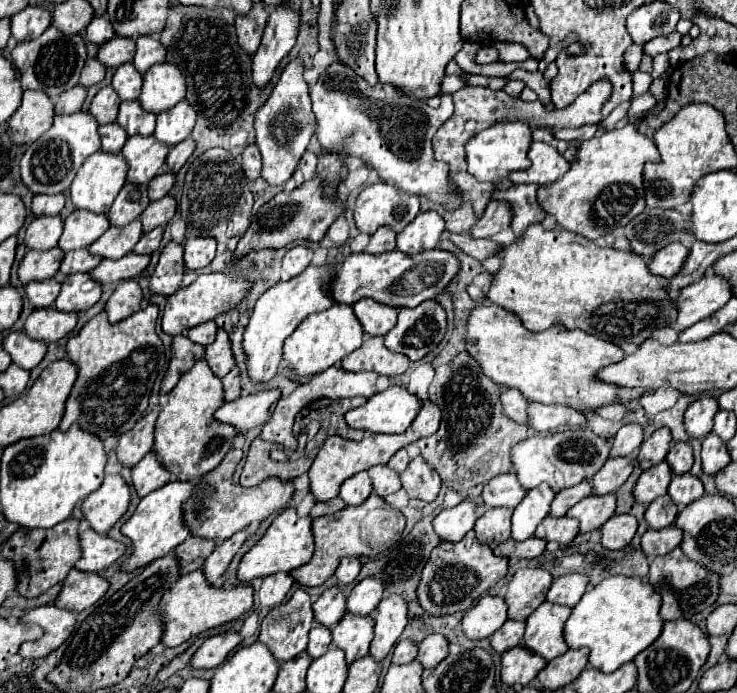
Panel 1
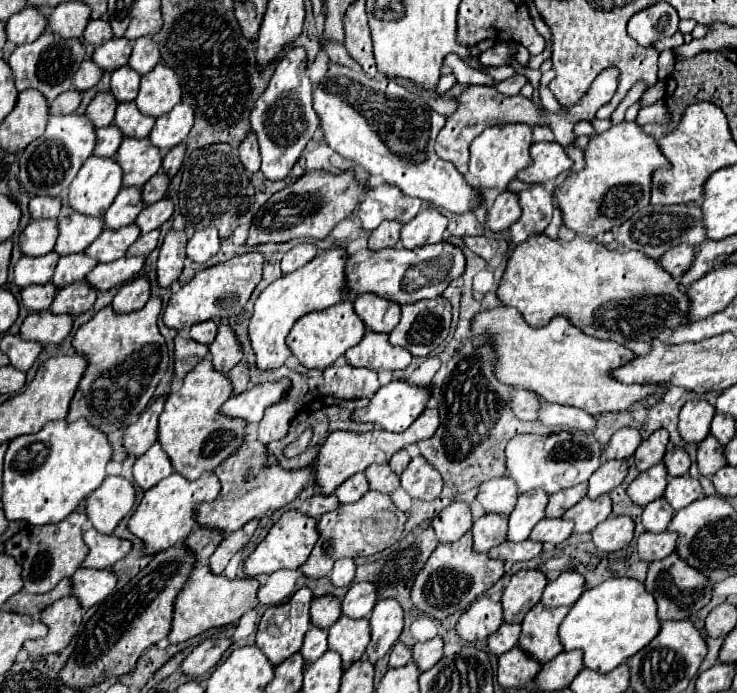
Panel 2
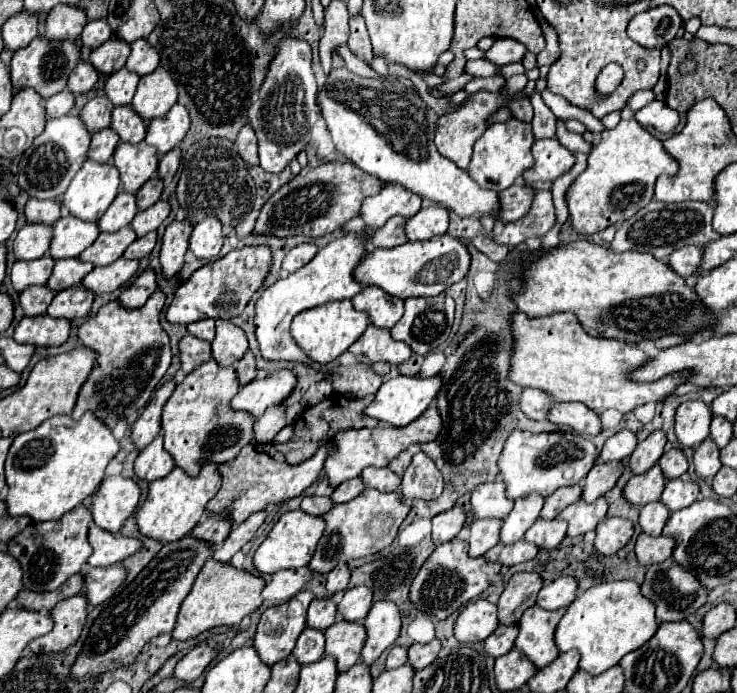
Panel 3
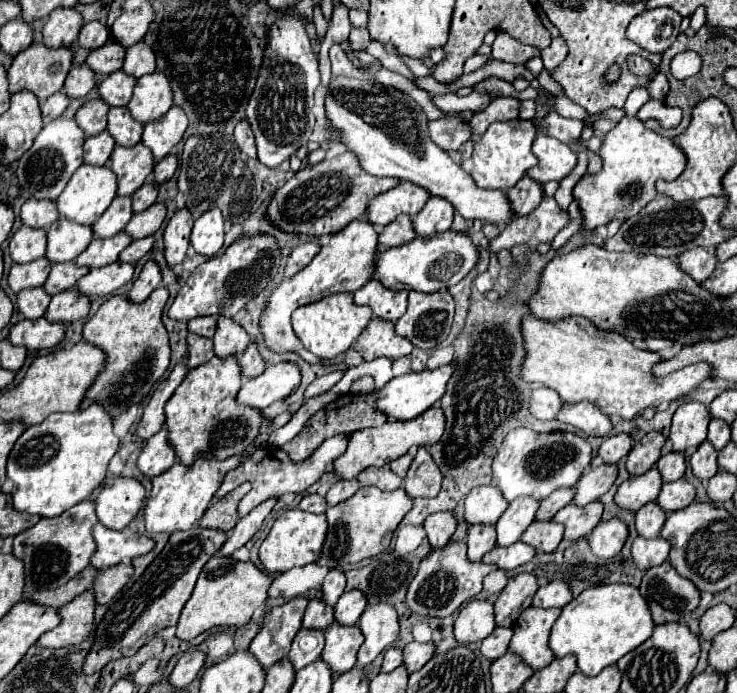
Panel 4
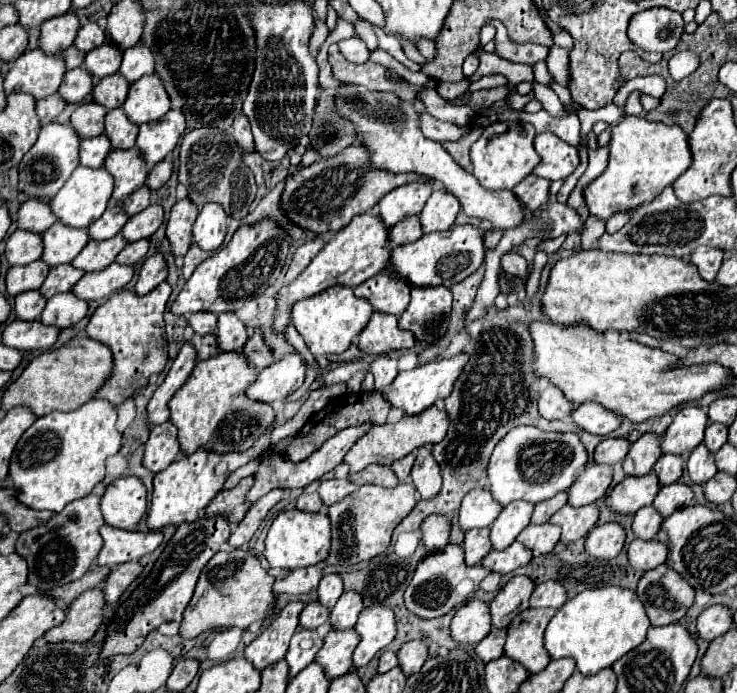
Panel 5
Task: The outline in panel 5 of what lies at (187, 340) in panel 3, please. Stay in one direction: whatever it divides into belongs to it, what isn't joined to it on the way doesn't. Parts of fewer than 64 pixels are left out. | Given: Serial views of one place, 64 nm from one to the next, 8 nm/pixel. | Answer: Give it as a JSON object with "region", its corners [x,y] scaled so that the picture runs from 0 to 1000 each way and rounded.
{"region":[[[263,482],[261,496],[266,496],[266,505],[269,505],[269,519],[288,517],[288,514],[293,514],[293,511],[299,508],[299,502],[296,502],[296,496],[293,496],[293,485],[290,485],[290,482],[282,482],[282,485]]]}

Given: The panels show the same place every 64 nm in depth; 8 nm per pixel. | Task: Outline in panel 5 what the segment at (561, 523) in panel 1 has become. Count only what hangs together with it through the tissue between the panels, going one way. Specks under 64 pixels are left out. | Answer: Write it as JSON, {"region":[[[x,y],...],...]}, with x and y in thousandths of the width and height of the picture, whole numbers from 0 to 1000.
{"region":[[[735,756],[735,759],[714,759],[706,773],[700,776],[706,785],[711,785],[716,794],[733,797],[733,799],[746,799],[754,788],[754,782],[760,779],[760,762],[754,762],[752,756]]]}

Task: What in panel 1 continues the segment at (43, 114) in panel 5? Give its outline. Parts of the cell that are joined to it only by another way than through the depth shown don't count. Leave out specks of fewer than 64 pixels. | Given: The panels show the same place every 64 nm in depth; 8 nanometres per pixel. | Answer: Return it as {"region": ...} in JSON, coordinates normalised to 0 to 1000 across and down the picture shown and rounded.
{"region":[[[95,127],[92,133],[87,133],[79,144],[76,144],[76,165],[100,165],[103,159],[111,156],[114,150],[114,141],[117,141],[117,127]]]}

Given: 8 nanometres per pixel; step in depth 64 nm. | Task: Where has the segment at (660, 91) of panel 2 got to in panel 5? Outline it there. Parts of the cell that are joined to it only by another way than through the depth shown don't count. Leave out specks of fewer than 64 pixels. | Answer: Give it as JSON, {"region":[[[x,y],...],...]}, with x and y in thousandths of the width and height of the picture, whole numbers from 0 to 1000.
{"region":[[[868,133],[855,136],[855,141],[849,144],[849,165],[858,165],[858,167],[871,167],[874,165],[874,156],[871,156],[866,139],[868,139]]]}

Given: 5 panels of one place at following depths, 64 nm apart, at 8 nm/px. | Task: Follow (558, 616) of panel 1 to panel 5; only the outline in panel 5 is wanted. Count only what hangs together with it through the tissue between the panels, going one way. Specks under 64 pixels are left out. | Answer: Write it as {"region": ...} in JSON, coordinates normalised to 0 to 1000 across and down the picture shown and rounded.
{"region":[[[716,877],[706,883],[689,903],[684,947],[708,958],[716,973],[738,967],[746,955],[746,947],[738,935],[738,909],[752,883],[752,877]]]}

